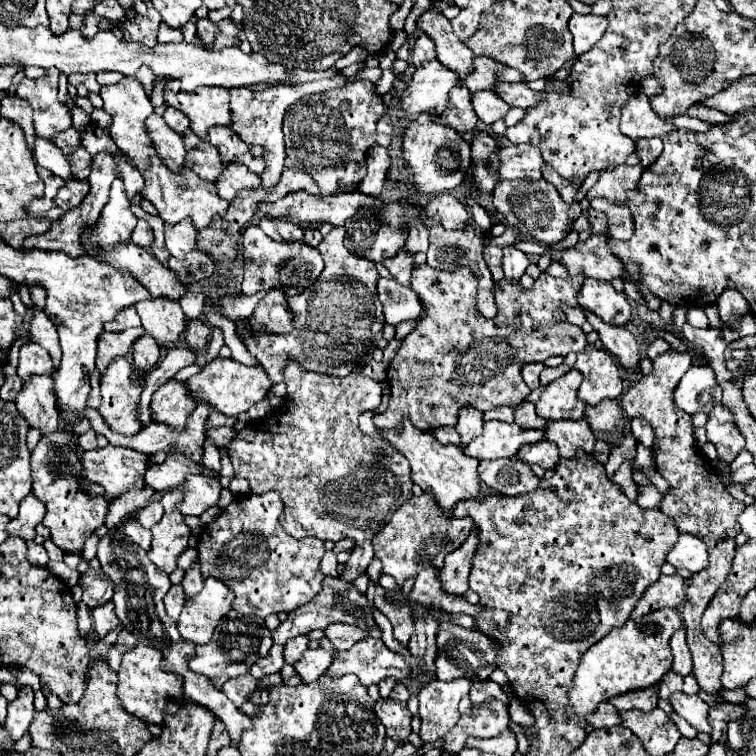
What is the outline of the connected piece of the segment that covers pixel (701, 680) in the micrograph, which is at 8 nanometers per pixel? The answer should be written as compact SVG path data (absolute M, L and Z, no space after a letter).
M667 351L653 359L653 373L647 377L641 377L633 387L623 395L621 405L629 417L643 417L645 421L651 421L651 427L655 431L655 445L653 445L653 457L657 471L671 483L671 493L663 497L661 511L669 515L681 533L691 533L699 537L709 551L709 567L707 571L699 571L689 579L687 595L683 601L683 623L687 629L687 645L693 655L693 677L697 679L699 687L711 695L717 703L723 703L721 691L721 673L723 673L723 657L717 643L709 641L701 631L701 617L707 605L711 603L717 589L723 585L731 571L731 563L735 557L735 537L741 531L737 525L737 515L745 509L741 501L729 495L725 485L719 479L719 473L709 467L709 461L699 453L697 443L693 439L693 423L691 415L685 411L679 411L673 403L673 389L677 387L679 379L687 373L691 367L691 357L687 351Z

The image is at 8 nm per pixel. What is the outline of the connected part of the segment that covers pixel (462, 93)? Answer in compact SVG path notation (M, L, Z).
M455 87L451 91L451 107L447 107L447 111L443 111L441 123L447 123L449 127L453 127L459 133L467 133L467 131L475 129L477 115L473 111L471 91L467 87L463 87L459 91Z

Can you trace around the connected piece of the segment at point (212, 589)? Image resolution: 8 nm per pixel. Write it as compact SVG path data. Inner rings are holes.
M207 577L203 591L187 599L183 605L177 621L181 637L191 643L207 643L219 621L229 613L231 601L231 591L219 583L219 579Z

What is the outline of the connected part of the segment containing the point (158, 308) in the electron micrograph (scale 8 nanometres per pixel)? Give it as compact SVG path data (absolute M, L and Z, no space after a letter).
M151 297L139 301L135 307L145 331L157 341L165 341L167 347L173 347L173 341L185 329L185 313L179 301L169 297Z

